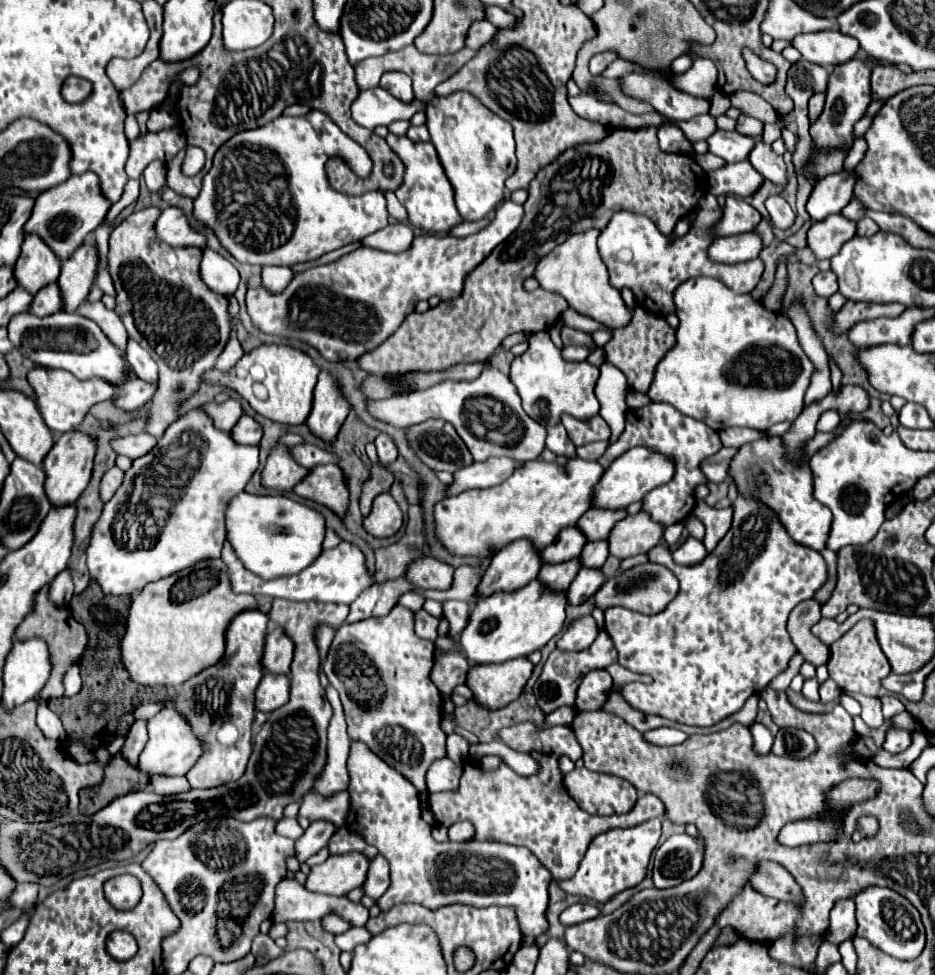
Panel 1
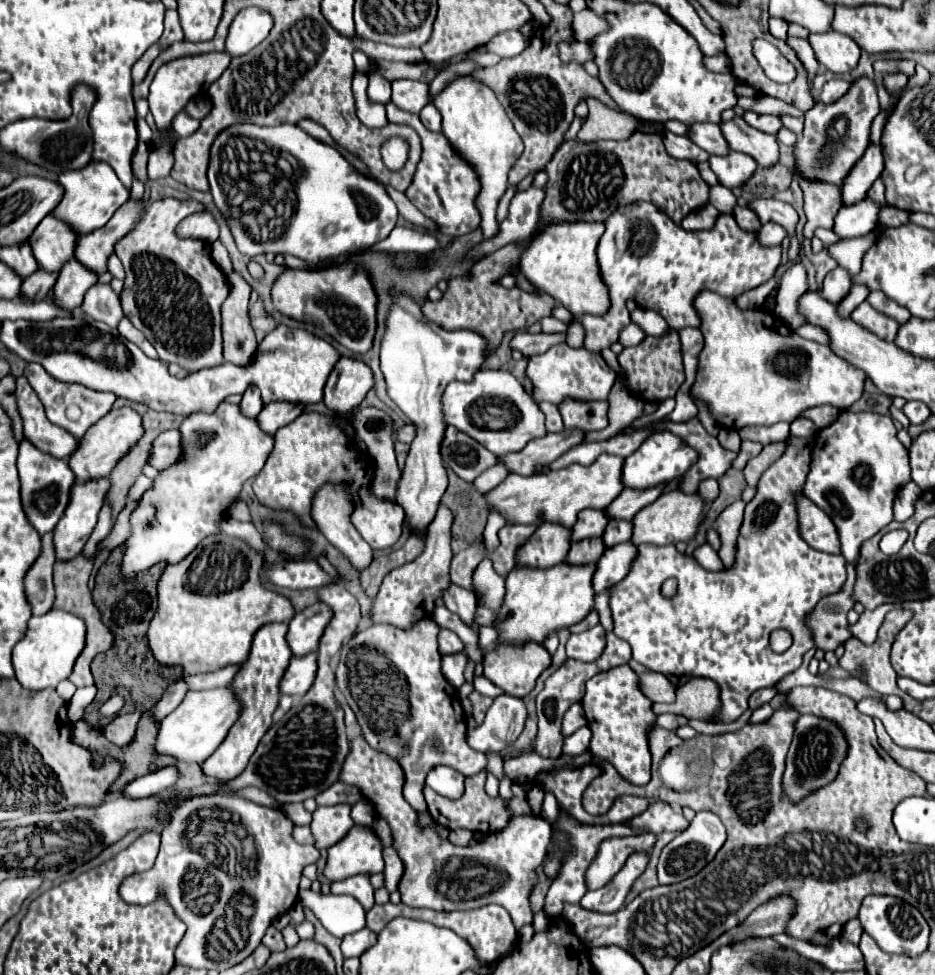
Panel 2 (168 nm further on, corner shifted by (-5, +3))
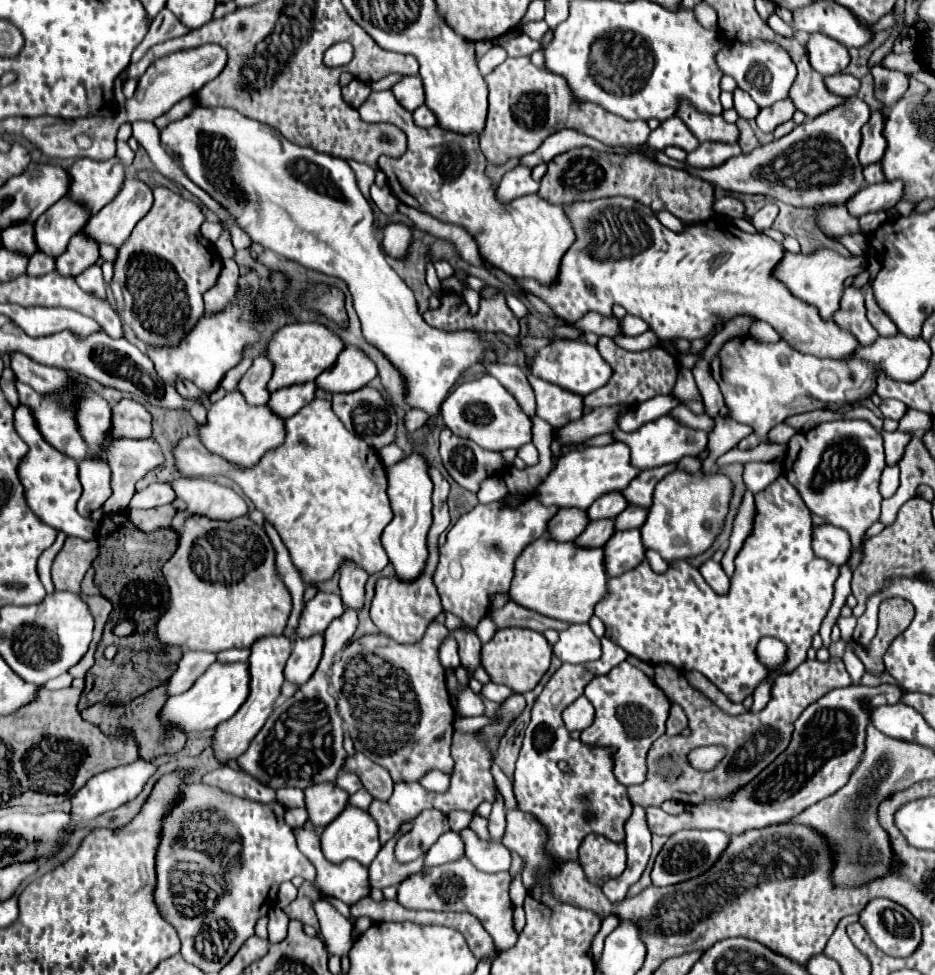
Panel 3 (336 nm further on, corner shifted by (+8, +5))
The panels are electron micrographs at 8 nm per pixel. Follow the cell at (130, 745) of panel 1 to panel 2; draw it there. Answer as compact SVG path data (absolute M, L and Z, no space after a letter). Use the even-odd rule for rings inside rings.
M184 678L172 682L172 684L166 688L162 700L152 708L152 712L154 712L154 720L160 722L166 714L170 714L170 712L184 700L186 692L188 692L188 684L186 684Z

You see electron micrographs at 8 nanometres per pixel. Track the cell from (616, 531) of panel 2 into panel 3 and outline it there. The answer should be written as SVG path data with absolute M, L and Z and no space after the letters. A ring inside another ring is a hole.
M629 506L625 508L619 516L615 516L615 530L631 530L631 528L639 528L643 524L647 516L645 508L637 508L637 506Z

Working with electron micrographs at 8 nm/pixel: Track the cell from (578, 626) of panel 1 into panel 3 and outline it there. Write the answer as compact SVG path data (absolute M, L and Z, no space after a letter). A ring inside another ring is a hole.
M571 624L569 630L559 634L553 652L561 662L583 664L601 656L601 644L589 624Z

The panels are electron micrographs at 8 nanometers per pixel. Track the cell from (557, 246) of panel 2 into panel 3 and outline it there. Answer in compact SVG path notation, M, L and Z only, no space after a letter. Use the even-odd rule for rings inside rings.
M391 90L371 92L359 114L365 122L391 122L407 134L409 144L401 158L379 158L379 166L385 170L389 188L399 202L415 206L441 222L463 226L479 242L483 256L509 276L555 284L559 260L563 260L563 252L575 242L575 228L561 206L553 206L537 194L521 196L507 206L499 204L495 188L485 176L487 160L479 148L479 140L475 136L447 132L439 126L417 128L411 112L397 104Z

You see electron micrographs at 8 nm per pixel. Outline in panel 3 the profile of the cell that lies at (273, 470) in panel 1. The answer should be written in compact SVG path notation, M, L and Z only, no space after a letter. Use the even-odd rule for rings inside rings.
M313 400L311 404L303 406L295 416L287 418L287 420L285 420L285 442L283 442L281 446L277 446L277 448L265 452L265 456L263 456L253 468L249 468L249 470L233 468L233 466L227 464L223 458L219 458L219 456L207 452L205 446L203 446L203 444L199 442L199 438L195 438L195 436L183 436L183 438L175 444L173 456L175 456L175 468L179 470L181 476L203 476L203 478L211 478L211 476L219 476L219 474L221 474L221 476L229 476L231 480L235 480L235 482L241 486L243 494L255 504L255 508L257 508L259 512L263 512L265 520L275 526L275 530L279 532L281 540L285 542L285 546L287 546L287 550L289 550L289 554L291 554L291 560L293 560L295 568L303 574L303 582L317 586L319 582L329 580L329 578L333 576L333 572L337 572L337 568L339 568L339 564L341 564L343 560L353 560L355 564L359 564L361 568L365 568L367 574L381 572L381 570L389 564L387 554L385 554L385 548L383 548L383 544L381 544L381 532L383 532L383 528L391 522L393 512L391 512L389 498L387 498L387 492L385 492L385 488L387 488L387 478L385 478L383 464L381 464L381 460L377 458L377 452L375 452L373 448L369 448L367 444L363 444L363 440L361 440L359 436L351 434L351 432L341 424L341 420L339 420L339 418L335 416L335 412L331 410L331 402L329 402L329 400Z

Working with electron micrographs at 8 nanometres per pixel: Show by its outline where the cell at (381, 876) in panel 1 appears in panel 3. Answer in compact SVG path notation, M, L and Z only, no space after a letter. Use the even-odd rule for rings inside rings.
M437 810L421 812L417 816L417 820L415 820L415 828L397 842L397 846L395 846L395 860L399 860L401 864L417 860L447 830L449 830L447 816L443 816Z

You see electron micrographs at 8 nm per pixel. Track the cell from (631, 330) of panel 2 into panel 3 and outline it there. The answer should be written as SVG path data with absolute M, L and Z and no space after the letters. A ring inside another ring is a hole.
M627 314L627 316L621 320L621 324L623 324L623 334L625 334L625 336L639 336L639 334L643 334L643 332L649 328L641 318L635 318L635 316L631 316L631 314Z

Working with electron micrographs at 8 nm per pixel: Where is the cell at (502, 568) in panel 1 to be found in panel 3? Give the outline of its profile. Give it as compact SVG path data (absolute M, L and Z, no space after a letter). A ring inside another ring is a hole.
M577 508L559 510L547 524L547 536L551 540L575 540L587 526L587 514Z

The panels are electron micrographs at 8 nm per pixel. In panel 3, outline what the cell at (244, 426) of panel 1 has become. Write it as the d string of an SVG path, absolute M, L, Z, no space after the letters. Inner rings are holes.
M315 382L281 388L279 392L271 394L271 400L267 402L267 406L269 406L277 416L289 418L289 416L293 416L295 412L299 412L305 404L309 404L309 402L313 400L313 394L315 394Z

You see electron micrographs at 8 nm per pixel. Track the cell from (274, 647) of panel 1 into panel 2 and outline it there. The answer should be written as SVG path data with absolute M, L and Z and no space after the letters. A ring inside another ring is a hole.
M318 602L314 606L304 608L298 612L290 624L288 624L288 644L292 654L310 654L312 650L318 650L318 642L330 624L334 612L328 604Z

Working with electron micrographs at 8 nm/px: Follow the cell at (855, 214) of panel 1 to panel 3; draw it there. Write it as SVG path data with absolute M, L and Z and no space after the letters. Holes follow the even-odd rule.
M871 164L863 170L863 178L865 178L865 184L871 186L871 184L879 184L883 182L883 172L881 172L881 166L879 164Z

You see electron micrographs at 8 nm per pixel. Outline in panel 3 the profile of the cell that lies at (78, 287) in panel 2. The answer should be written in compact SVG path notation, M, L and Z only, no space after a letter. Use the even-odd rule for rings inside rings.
M77 234L75 238L71 238L67 250L57 256L57 272L61 276L77 276L79 272L91 268L91 264L95 264L99 258L97 248L97 242L85 238L83 234Z

